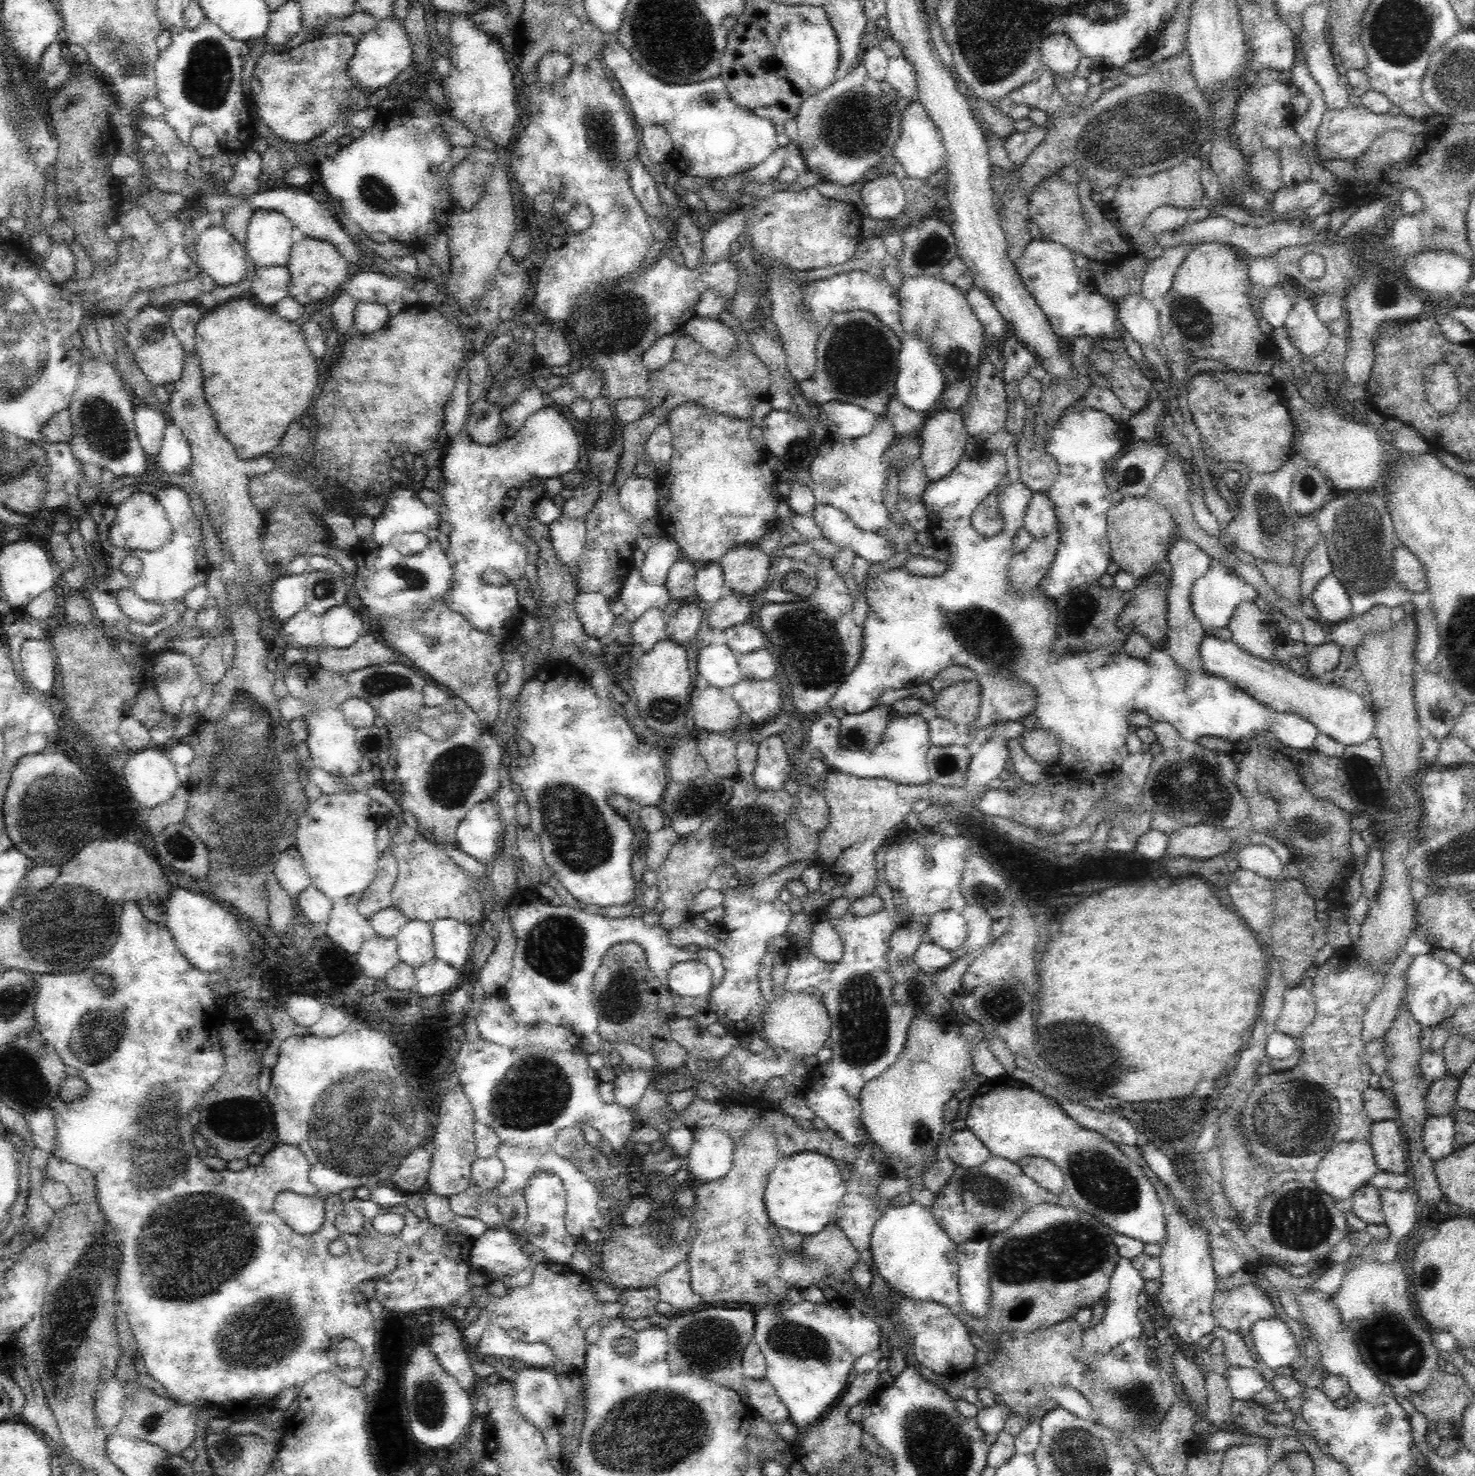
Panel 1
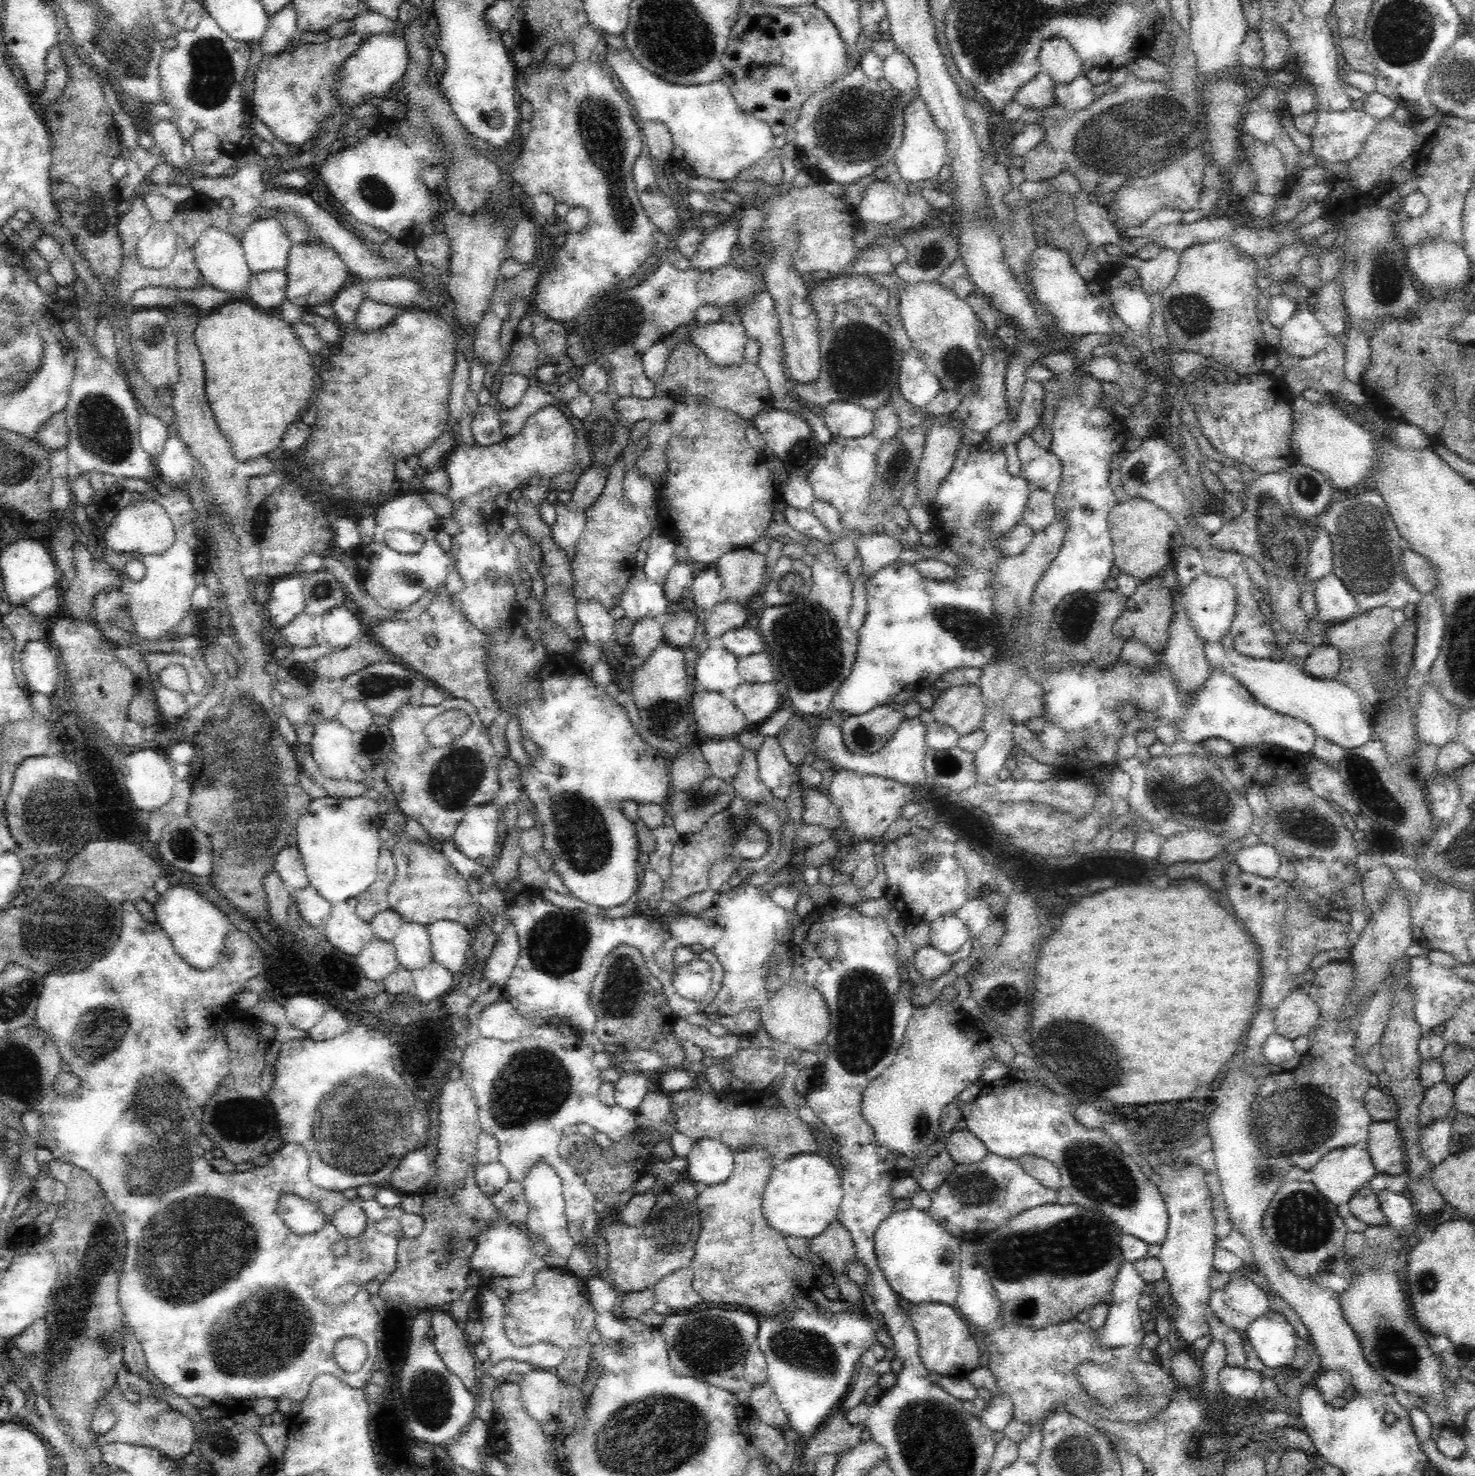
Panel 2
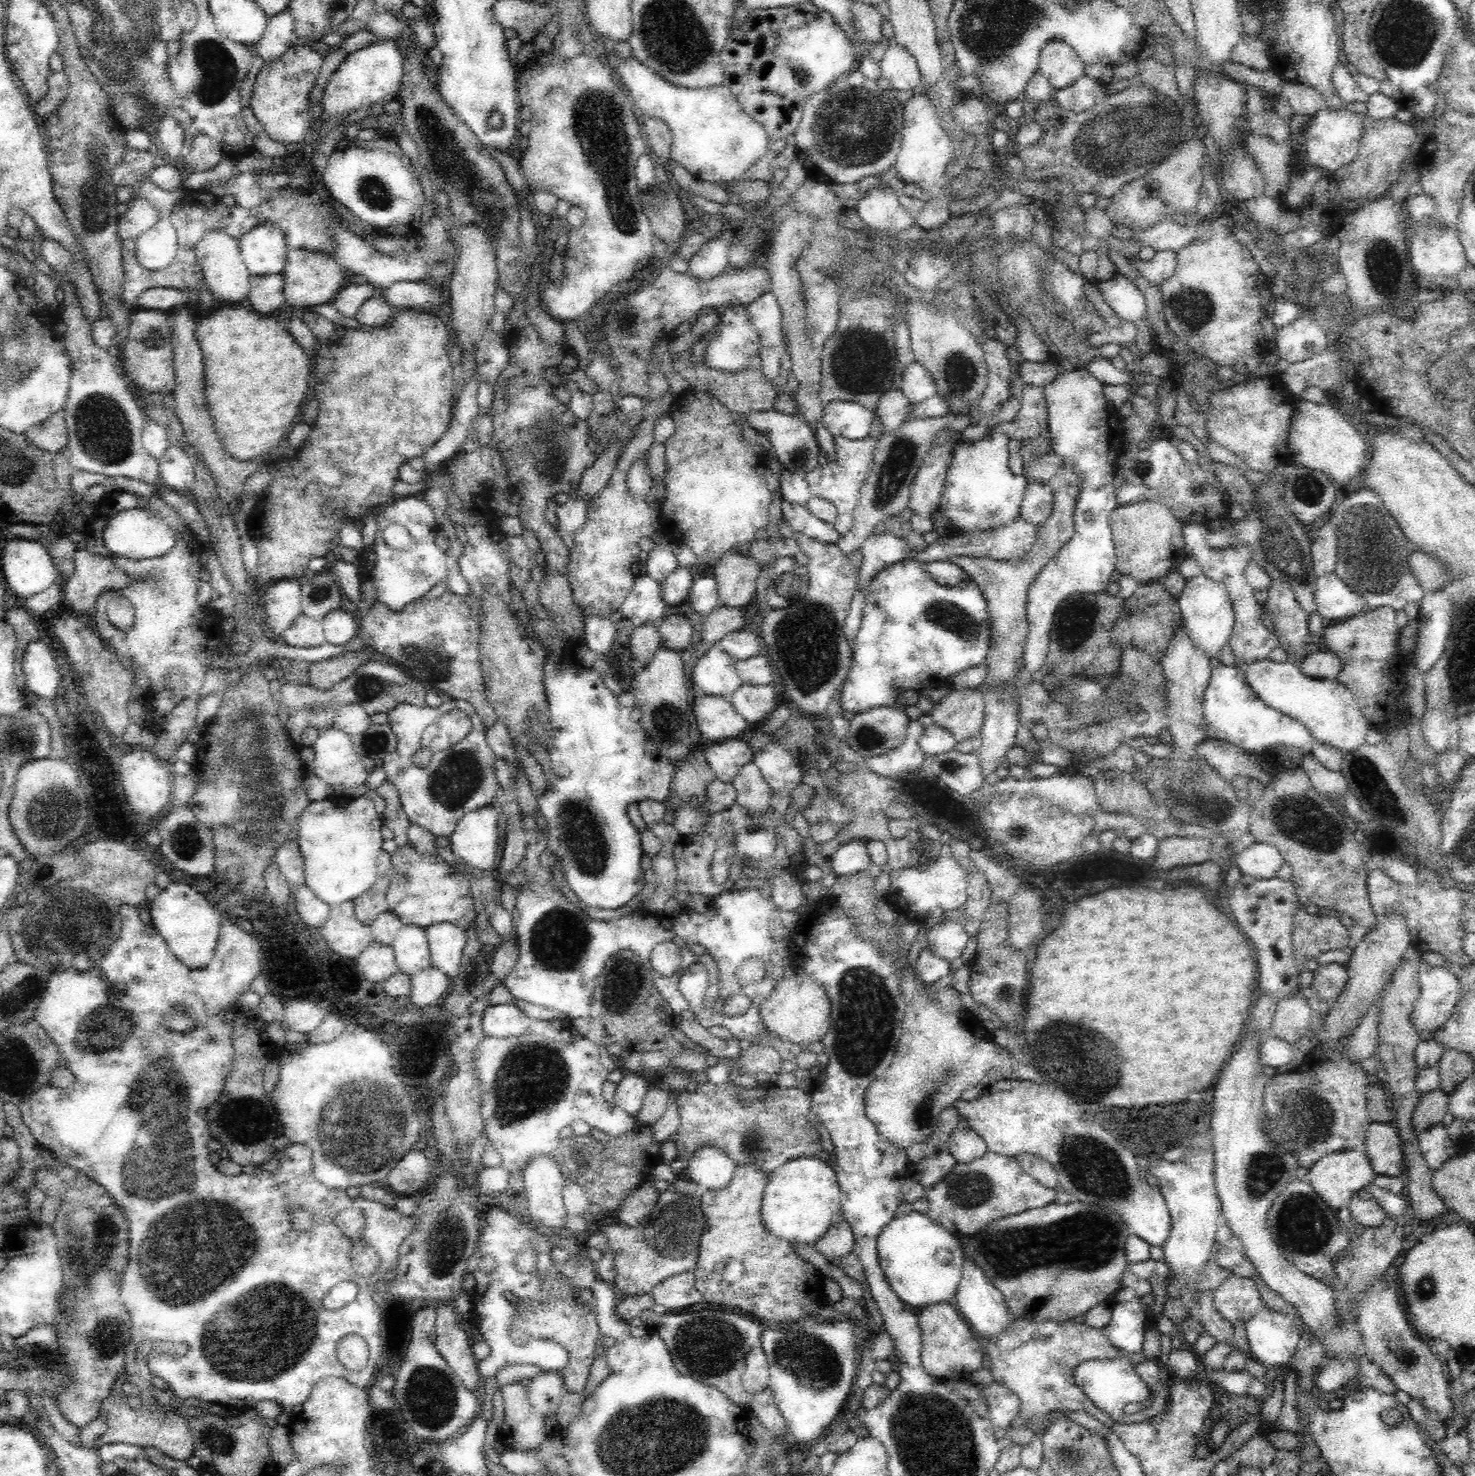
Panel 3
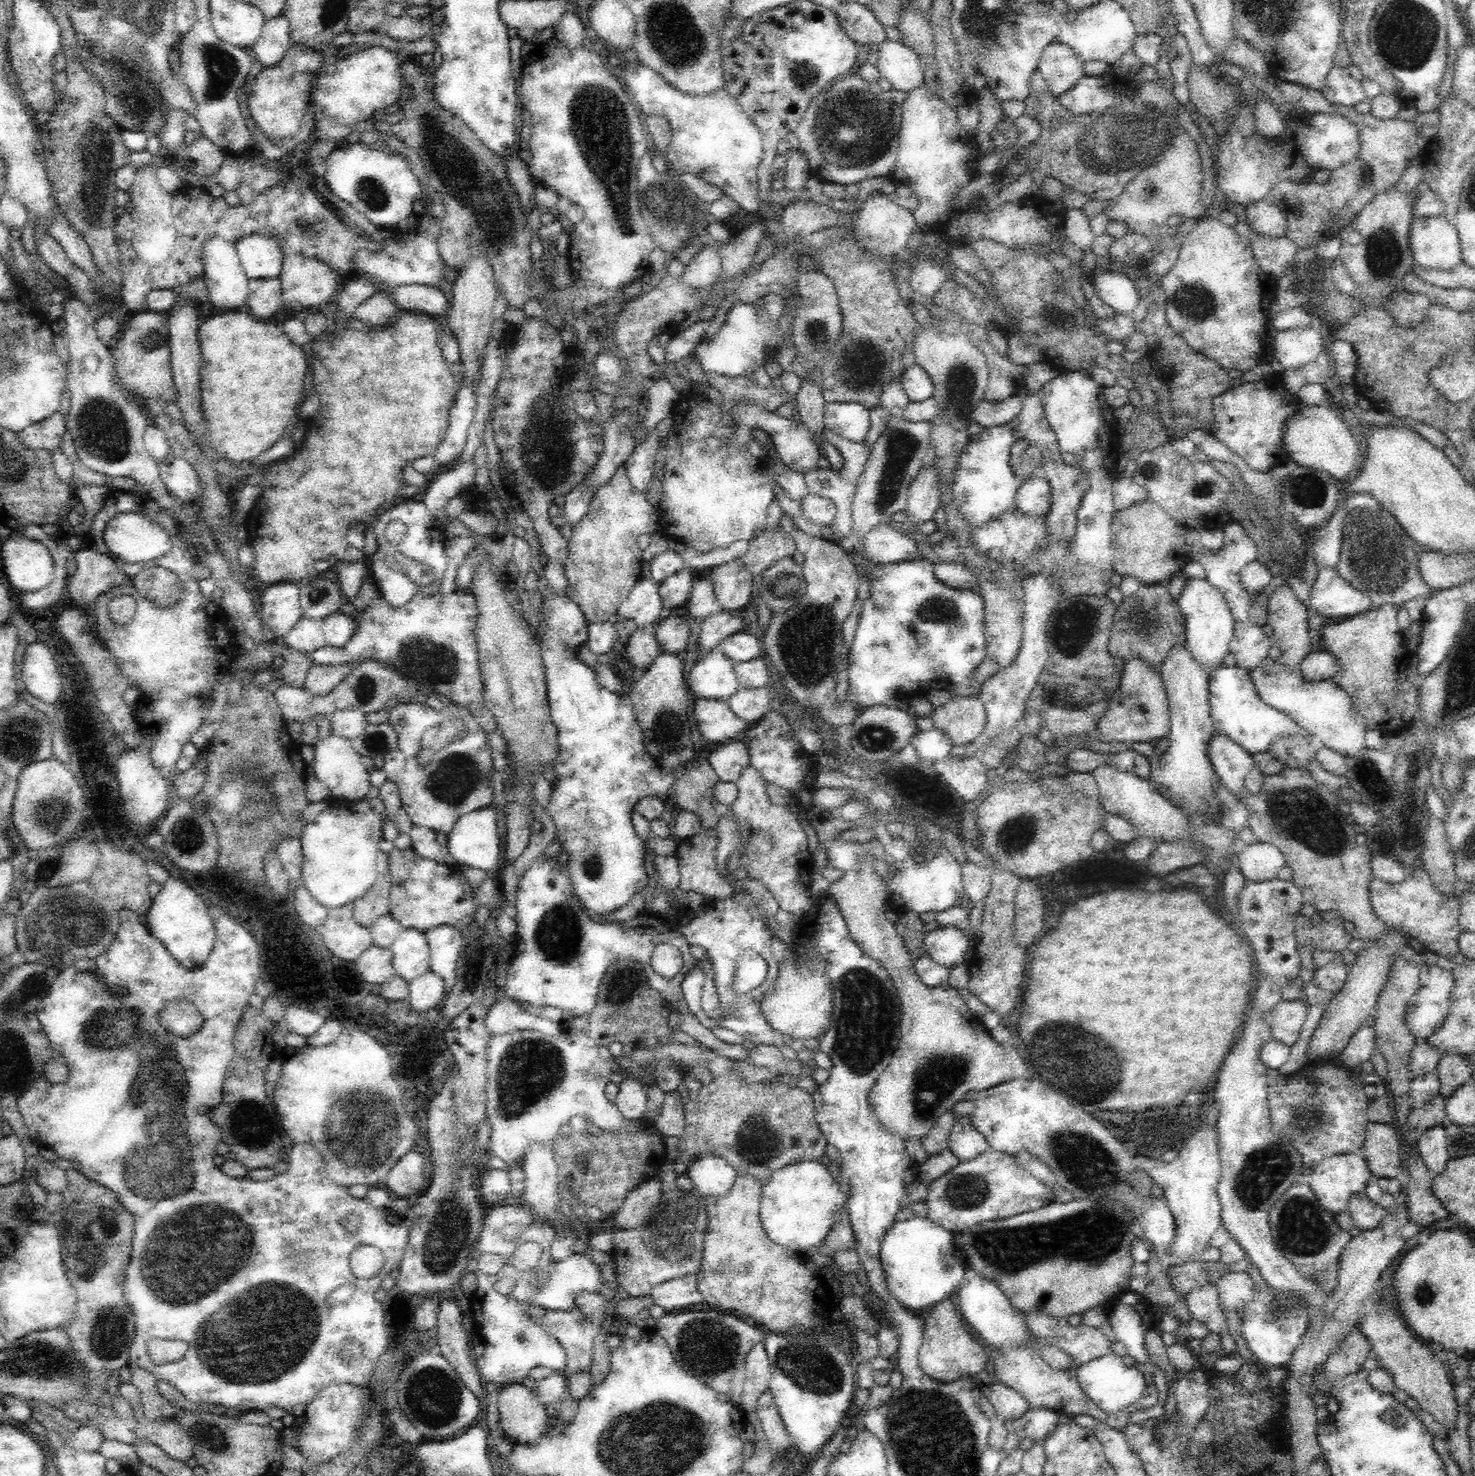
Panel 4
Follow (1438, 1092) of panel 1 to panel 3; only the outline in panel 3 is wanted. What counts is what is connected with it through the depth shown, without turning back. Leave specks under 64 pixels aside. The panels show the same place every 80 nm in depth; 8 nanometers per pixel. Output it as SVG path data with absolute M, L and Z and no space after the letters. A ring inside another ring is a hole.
M1440 1087L1421 1096L1412 1112L1411 1122L1414 1133L1424 1132L1435 1124L1442 1124L1448 1128L1455 1119L1454 1115L1448 1111L1448 1098L1449 1094L1442 1091Z

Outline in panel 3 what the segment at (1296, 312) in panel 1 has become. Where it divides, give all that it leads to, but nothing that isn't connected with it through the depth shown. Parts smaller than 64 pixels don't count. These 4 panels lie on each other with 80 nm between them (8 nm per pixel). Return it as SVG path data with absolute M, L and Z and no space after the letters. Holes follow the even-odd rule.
M1311 315L1277 329L1275 343L1275 353L1289 363L1308 360L1331 345L1325 331Z

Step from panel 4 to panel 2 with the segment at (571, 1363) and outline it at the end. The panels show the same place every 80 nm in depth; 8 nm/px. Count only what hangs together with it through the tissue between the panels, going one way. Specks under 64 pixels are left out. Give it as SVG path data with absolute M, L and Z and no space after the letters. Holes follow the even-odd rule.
M546 1267L536 1272L535 1287L529 1291L512 1293L505 1300L504 1328L512 1344L529 1347L536 1343L550 1343L562 1348L564 1360L553 1370L562 1382L580 1386L591 1366L591 1330L597 1316L590 1304L586 1282L571 1274L567 1267Z

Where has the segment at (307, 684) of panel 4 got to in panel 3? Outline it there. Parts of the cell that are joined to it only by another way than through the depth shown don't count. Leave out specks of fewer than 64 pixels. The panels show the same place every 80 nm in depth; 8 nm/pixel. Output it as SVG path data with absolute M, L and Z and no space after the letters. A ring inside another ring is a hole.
M352 651L345 655L313 662L309 664L308 684L312 687L327 689L352 676L366 660L370 660L370 651Z

